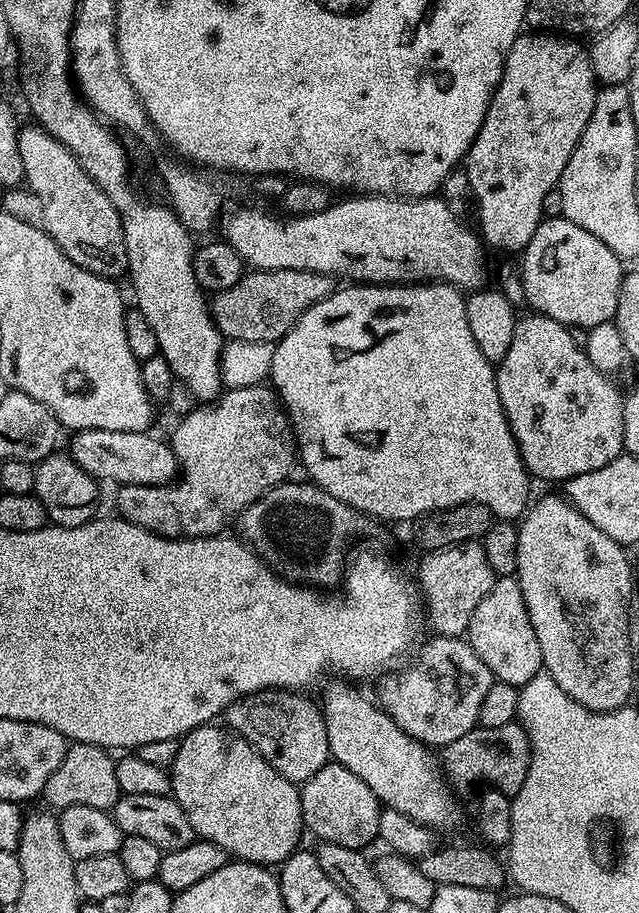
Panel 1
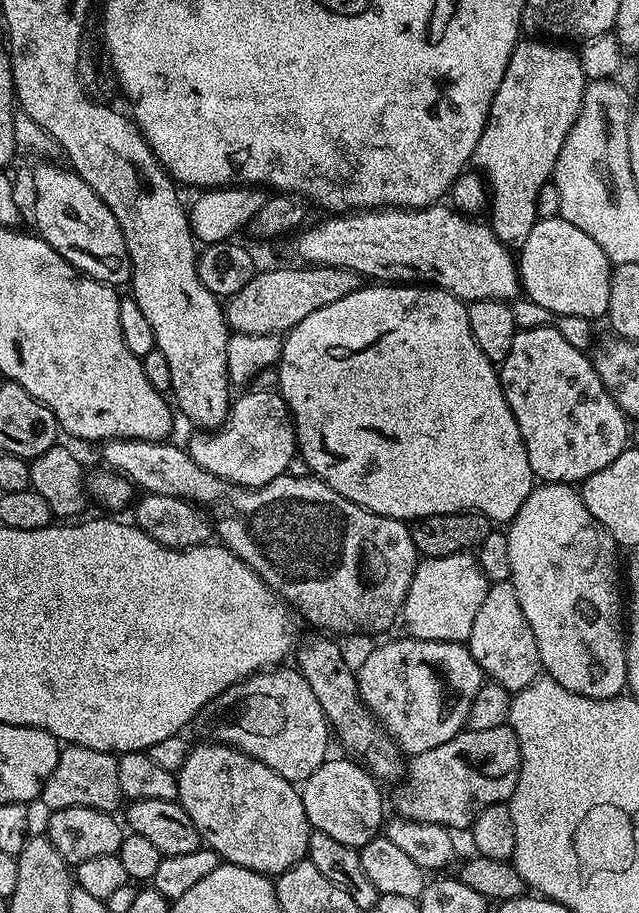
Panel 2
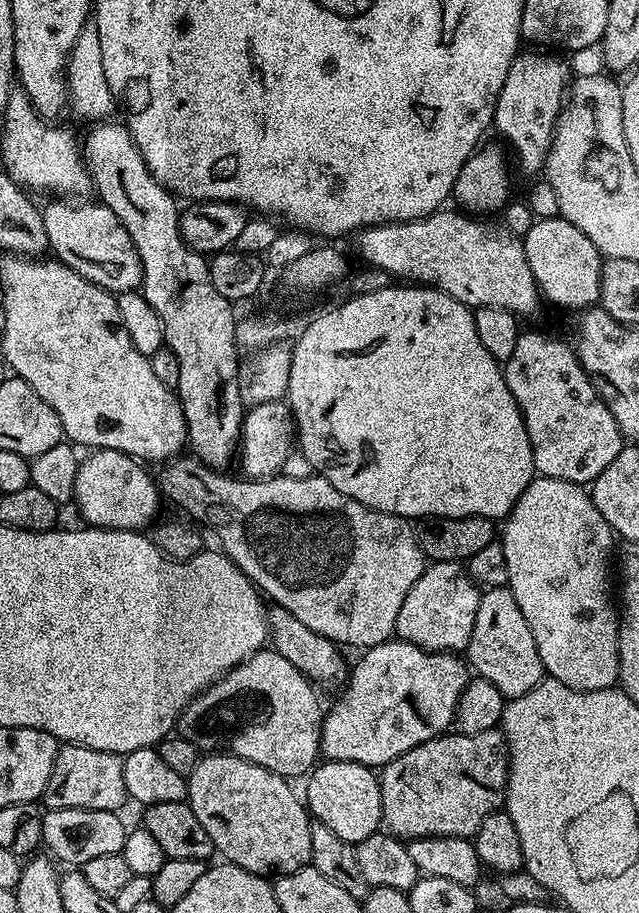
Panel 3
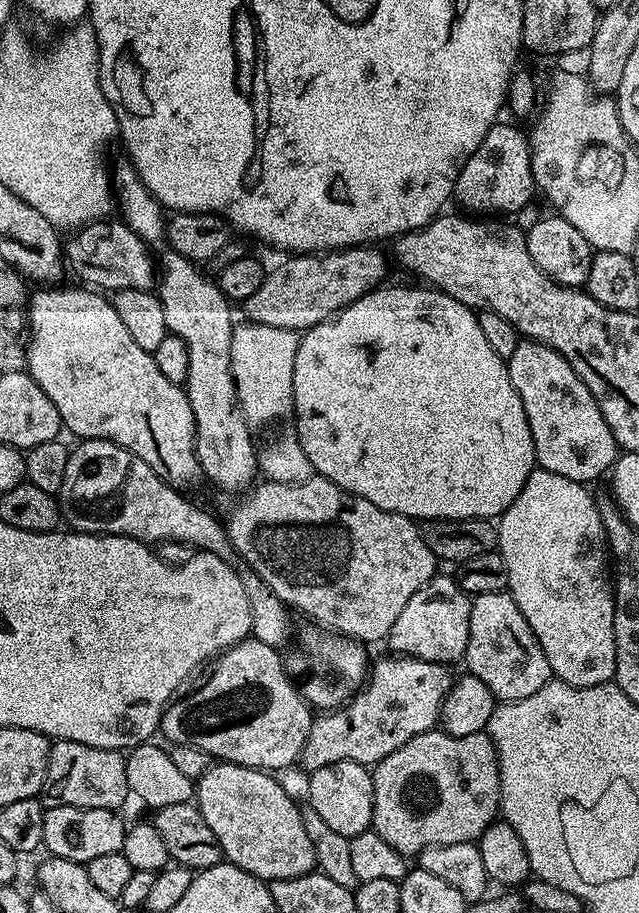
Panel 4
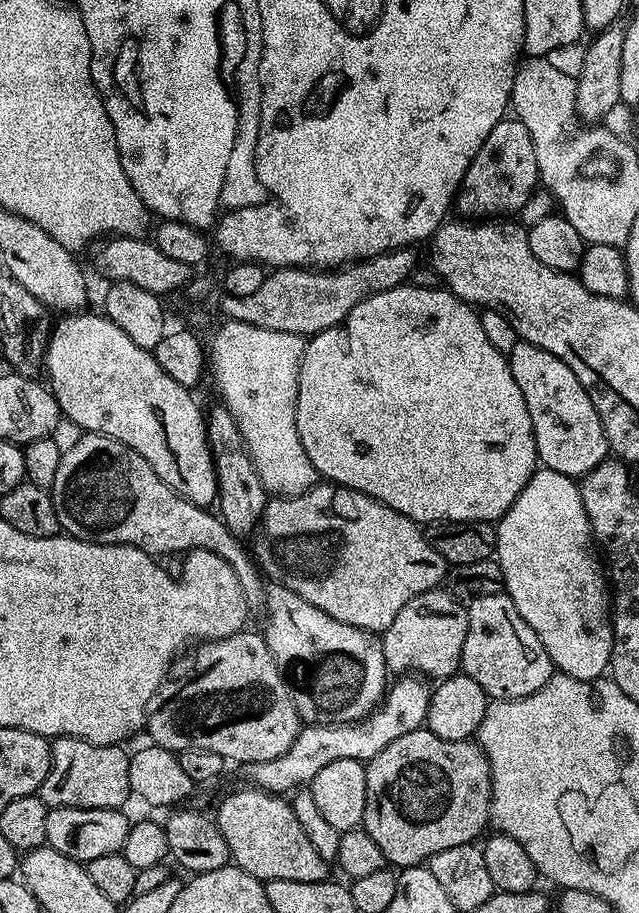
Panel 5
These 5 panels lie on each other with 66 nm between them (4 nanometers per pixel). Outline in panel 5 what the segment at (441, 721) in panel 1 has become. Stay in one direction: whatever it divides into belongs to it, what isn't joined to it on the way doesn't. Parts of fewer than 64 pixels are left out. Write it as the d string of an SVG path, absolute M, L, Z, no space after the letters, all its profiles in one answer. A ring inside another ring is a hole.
M416 674L401 675L389 683L384 699L369 716L349 724L304 724L298 738L294 738L294 746L290 746L282 758L247 765L246 772L252 779L249 781L266 792L288 794L307 785L314 774L330 766L330 762L373 760L379 752L386 750L386 746L390 746L390 742L394 742L394 738L402 738L402 734L421 727L427 721L431 701L432 688L427 679Z

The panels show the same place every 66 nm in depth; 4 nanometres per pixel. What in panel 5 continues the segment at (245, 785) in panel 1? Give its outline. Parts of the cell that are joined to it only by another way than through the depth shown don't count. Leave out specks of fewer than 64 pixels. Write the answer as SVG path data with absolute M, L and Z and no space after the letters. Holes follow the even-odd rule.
M247 786L232 792L214 811L218 830L230 846L231 863L258 882L322 882L329 879L329 861L314 850L310 838L294 818L291 803L283 795L266 792L263 788Z

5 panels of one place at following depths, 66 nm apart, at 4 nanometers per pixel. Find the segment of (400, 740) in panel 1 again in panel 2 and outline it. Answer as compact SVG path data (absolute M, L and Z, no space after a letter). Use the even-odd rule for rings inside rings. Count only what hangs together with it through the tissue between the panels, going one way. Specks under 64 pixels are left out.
M316 634L313 640L306 641L301 648L299 645L294 652L295 667L304 675L306 682L310 682L310 690L314 690L314 698L318 698L318 706L322 706L328 719L331 735L340 739L341 746L348 751L345 753L359 761L377 781L395 781L402 772L402 753L361 700L353 665L352 668L348 665L343 650L332 640L335 639Z

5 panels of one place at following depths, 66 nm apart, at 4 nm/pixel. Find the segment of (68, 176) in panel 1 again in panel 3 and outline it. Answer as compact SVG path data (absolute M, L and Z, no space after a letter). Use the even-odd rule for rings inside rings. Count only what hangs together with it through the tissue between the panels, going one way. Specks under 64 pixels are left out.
M52 198L48 205L43 205L46 238L51 255L70 270L82 274L106 291L119 294L135 292L142 282L142 262L126 226L118 222L114 210L105 204L93 202L73 202L68 198Z

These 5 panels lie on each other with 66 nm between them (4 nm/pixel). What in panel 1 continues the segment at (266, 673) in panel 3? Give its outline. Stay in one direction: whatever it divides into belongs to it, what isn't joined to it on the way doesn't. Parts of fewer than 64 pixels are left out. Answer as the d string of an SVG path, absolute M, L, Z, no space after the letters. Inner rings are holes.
M296 690L255 692L253 696L244 696L229 704L222 713L229 732L252 745L266 762L270 762L270 766L274 766L274 770L278 770L278 774L282 774L282 778L297 786L303 785L330 762L321 705L304 696L307 695Z

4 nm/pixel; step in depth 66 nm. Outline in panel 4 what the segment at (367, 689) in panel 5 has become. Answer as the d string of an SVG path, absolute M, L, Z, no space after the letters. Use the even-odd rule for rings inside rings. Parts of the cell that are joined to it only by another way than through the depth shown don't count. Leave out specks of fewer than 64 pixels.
M319 626L307 627L300 632L300 645L287 649L284 669L294 678L300 695L313 709L342 708L363 688L368 679L370 659L364 653L365 645L359 640L349 640L347 636L329 632Z

